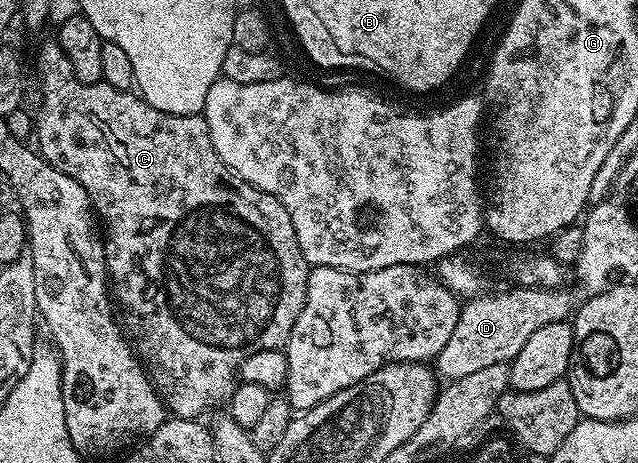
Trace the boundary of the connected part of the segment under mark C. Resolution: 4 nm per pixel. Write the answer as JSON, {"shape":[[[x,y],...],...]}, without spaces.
{"shape":[[[50,41],[50,43],[46,43],[46,44],[44,44],[44,45],[43,45],[43,47],[42,47],[42,48],[40,48],[40,49],[39,49],[39,51],[38,51],[38,56],[36,56],[36,57],[35,57],[35,59],[34,59],[34,67],[35,67],[35,69],[36,69],[36,70],[38,70],[38,91],[39,91],[39,95],[38,95],[38,116],[36,116],[36,117],[35,117],[35,119],[34,119],[34,131],[35,131],[35,133],[36,133],[36,134],[38,134],[38,143],[37,143],[37,142],[36,142],[36,150],[37,150],[37,152],[38,152],[38,154],[39,154],[39,155],[41,155],[41,157],[42,157],[42,159],[43,159],[43,160],[44,160],[44,161],[48,161],[48,162],[49,162],[49,163],[51,163],[51,164],[52,164],[52,166],[54,166],[54,167],[55,167],[55,168],[56,168],[56,169],[60,169],[60,173],[68,173],[68,177],[72,177],[72,178],[73,178],[73,179],[75,179],[75,180],[76,180],[76,181],[80,181],[80,185],[84,185],[84,189],[85,189],[85,190],[86,190],[86,192],[87,192],[87,193],[88,193],[88,197],[89,197],[89,198],[90,198],[90,205],[91,205],[91,208],[93,208],[93,210],[94,210],[94,211],[95,211],[95,212],[96,212],[96,215],[97,215],[97,218],[98,218],[98,219],[99,219],[99,220],[101,220],[101,219],[100,219],[100,218],[102,218],[102,219],[103,219],[103,221],[104,221],[104,222],[106,222],[106,235],[105,235],[105,231],[104,231],[104,246],[105,246],[105,248],[106,248],[106,274],[107,274],[107,276],[108,276],[108,279],[109,279],[109,282],[110,282],[110,283],[111,283],[111,284],[112,284],[112,295],[113,295],[113,298],[114,298],[114,299],[115,299],[115,300],[116,300],[116,303],[117,303],[117,306],[118,306],[118,307],[119,307],[119,308],[120,308],[120,311],[121,311],[121,307],[120,307],[120,306],[122,306],[122,311],[123,311],[123,313],[124,313],[124,314],[126,314],[126,315],[127,315],[127,317],[128,317],[128,318],[130,318],[130,319],[131,319],[131,321],[132,321],[132,322],[134,322],[134,323],[135,323],[135,327],[134,327],[134,331],[135,331],[135,335],[134,335],[134,339],[133,339],[133,338],[132,338],[132,346],[133,346],[133,348],[134,348],[134,350],[135,350],[135,352],[136,352],[136,354],[137,354],[137,356],[138,356],[138,358],[139,358],[139,360],[140,360],[140,362],[141,362],[141,364],[142,364],[142,366],[143,366],[143,367],[145,367],[145,368],[147,368],[147,369],[148,369],[148,374],[149,374],[149,376],[150,376],[150,382],[151,382],[151,383],[153,383],[153,385],[154,385],[154,389],[155,389],[155,391],[157,391],[157,392],[158,392],[158,395],[159,395],[159,396],[160,396],[160,397],[161,397],[161,398],[162,398],[162,403],[163,403],[163,405],[164,405],[164,406],[165,406],[165,407],[166,407],[166,409],[167,409],[167,412],[169,412],[169,414],[170,414],[170,415],[171,415],[171,416],[174,416],[174,417],[177,417],[177,418],[179,418],[179,419],[198,419],[198,418],[199,418],[199,417],[202,417],[202,414],[204,414],[204,413],[205,413],[205,411],[206,411],[206,410],[208,410],[208,409],[209,409],[209,407],[214,407],[214,406],[216,406],[216,405],[217,405],[217,403],[218,403],[218,402],[220,402],[220,401],[221,401],[221,399],[222,399],[222,402],[223,402],[223,400],[225,400],[225,399],[226,399],[226,398],[227,398],[227,396],[229,396],[229,394],[230,394],[230,392],[231,392],[231,391],[233,391],[233,390],[234,390],[234,388],[235,388],[235,386],[236,386],[236,376],[237,376],[237,373],[238,373],[238,367],[239,367],[239,366],[240,366],[240,365],[241,365],[241,363],[243,363],[243,361],[244,361],[244,360],[246,360],[246,359],[247,359],[247,358],[248,358],[248,357],[252,357],[252,353],[260,353],[260,352],[261,352],[261,351],[272,351],[272,350],[275,350],[275,349],[278,349],[278,348],[281,348],[281,347],[282,347],[282,346],[283,346],[283,344],[285,344],[285,342],[286,342],[286,339],[287,339],[287,337],[288,337],[288,336],[289,336],[289,335],[290,335],[290,334],[291,334],[291,333],[292,333],[292,325],[296,325],[296,317],[300,317],[300,309],[302,309],[302,308],[303,308],[303,307],[304,307],[304,297],[305,297],[305,296],[306,296],[306,279],[307,279],[307,277],[309,277],[309,276],[310,276],[310,269],[311,269],[311,266],[310,266],[310,264],[309,264],[309,263],[307,263],[307,261],[306,261],[306,258],[305,258],[305,257],[304,257],[304,253],[300,253],[300,245],[299,245],[299,244],[298,244],[298,242],[297,242],[297,241],[296,241],[296,229],[292,229],[292,217],[288,217],[288,209],[284,209],[284,205],[280,205],[280,201],[279,201],[279,200],[278,200],[278,199],[277,199],[277,198],[276,198],[276,197],[272,197],[272,196],[271,196],[271,195],[269,195],[269,194],[268,194],[268,193],[264,193],[264,192],[263,192],[263,191],[261,191],[261,190],[260,190],[260,189],[256,189],[256,188],[255,188],[255,187],[254,187],[254,186],[252,186],[252,184],[250,184],[250,183],[249,183],[249,182],[248,182],[248,181],[244,181],[244,180],[243,180],[243,179],[242,179],[242,178],[240,178],[240,176],[239,176],[239,175],[237,175],[237,174],[236,174],[236,172],[234,172],[234,171],[233,171],[233,170],[232,170],[232,169],[228,169],[228,165],[224,165],[224,161],[220,161],[220,157],[219,157],[219,156],[218,156],[218,154],[217,154],[217,153],[216,153],[216,149],[215,149],[215,148],[214,148],[214,146],[213,146],[213,145],[212,145],[212,137],[211,137],[211,136],[210,136],[210,130],[209,130],[209,129],[208,129],[208,125],[207,125],[207,124],[206,124],[206,121],[205,121],[205,118],[203,118],[203,116],[202,116],[202,115],[201,115],[201,114],[197,114],[197,115],[173,115],[173,114],[172,114],[172,113],[168,113],[168,112],[167,112],[167,111],[165,111],[165,110],[163,110],[163,108],[161,108],[161,107],[153,107],[153,106],[152,106],[152,104],[151,104],[151,103],[149,103],[149,102],[148,102],[148,101],[147,101],[147,100],[145,100],[145,99],[143,99],[143,98],[141,98],[141,97],[139,97],[139,96],[138,96],[138,95],[137,95],[137,94],[135,94],[135,92],[134,92],[134,91],[121,91],[121,90],[120,90],[120,89],[112,89],[112,85],[108,85],[108,84],[107,84],[107,83],[103,83],[103,82],[101,82],[101,81],[99,81],[99,82],[96,82],[96,83],[82,83],[82,82],[80,82],[80,80],[79,80],[79,79],[77,79],[77,77],[75,77],[75,75],[74,75],[74,70],[73,70],[73,69],[72,69],[72,65],[71,65],[71,64],[70,64],[70,62],[69,62],[69,61],[68,61],[68,57],[67,57],[67,56],[66,56],[66,55],[65,55],[65,53],[64,53],[64,52],[62,52],[62,50],[61,50],[61,49],[60,49],[60,45],[59,45],[59,44],[58,44],[58,43],[57,43],[57,41]]]}

